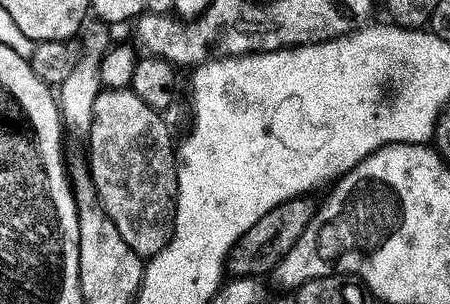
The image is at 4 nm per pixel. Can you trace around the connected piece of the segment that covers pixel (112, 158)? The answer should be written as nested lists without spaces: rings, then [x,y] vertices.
[[[130,87],[100,91],[93,106],[93,126],[89,143],[91,143],[91,160],[89,171],[91,180],[99,195],[105,214],[121,230],[121,238],[129,242],[129,250],[138,256],[150,258],[161,254],[171,245],[175,233],[175,206],[179,203],[179,166],[177,159],[177,140],[171,137],[171,128],[157,110],[153,110]]]

